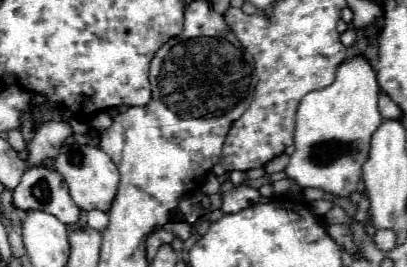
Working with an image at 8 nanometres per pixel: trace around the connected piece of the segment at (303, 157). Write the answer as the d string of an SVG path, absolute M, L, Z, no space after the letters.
M362 54L344 60L330 86L306 94L296 112L296 150L286 166L288 178L300 188L322 188L334 196L350 196L362 178L372 134L384 122L378 112L378 96L376 74Z

